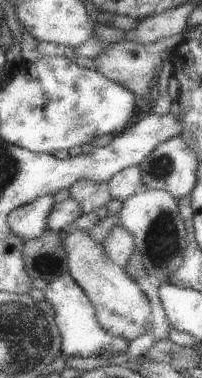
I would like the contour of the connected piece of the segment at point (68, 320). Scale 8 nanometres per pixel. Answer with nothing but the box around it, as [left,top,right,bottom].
[44,273,129,358]

